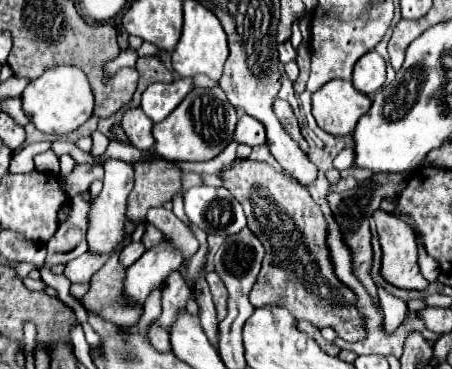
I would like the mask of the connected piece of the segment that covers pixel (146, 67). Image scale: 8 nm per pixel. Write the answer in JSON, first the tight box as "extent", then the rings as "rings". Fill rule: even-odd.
{"extent":[128,56,172,106],"rings":[[[142,56],[136,62],[136,70],[140,72],[140,80],[138,80],[138,88],[134,92],[134,98],[128,106],[136,106],[140,102],[140,94],[146,90],[148,84],[154,82],[172,82],[172,72],[166,70],[166,66],[156,58],[156,56]]]}

